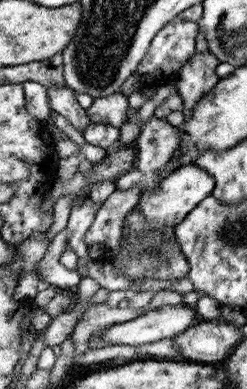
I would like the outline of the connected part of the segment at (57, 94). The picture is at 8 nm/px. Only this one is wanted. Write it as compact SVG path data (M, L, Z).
M46 87L48 90L48 100L50 100L50 108L54 115L62 115L73 126L76 131L82 132L90 124L87 110L82 108L76 100L76 93L70 87L62 87L62 89L54 89L54 87Z

